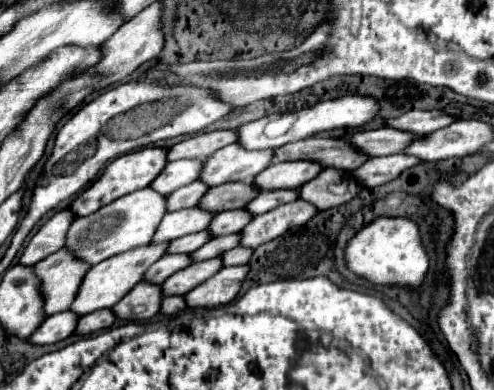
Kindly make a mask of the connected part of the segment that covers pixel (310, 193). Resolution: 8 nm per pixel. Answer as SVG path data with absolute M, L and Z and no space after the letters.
M324 169L322 173L318 173L318 177L306 181L300 187L300 199L324 211L354 199L360 191L362 187L356 185L356 181L346 171Z

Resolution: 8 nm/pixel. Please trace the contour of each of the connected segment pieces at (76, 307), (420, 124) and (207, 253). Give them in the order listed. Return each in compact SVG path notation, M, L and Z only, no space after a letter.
M154 243L152 245L144 245L144 247L130 249L126 253L120 253L118 257L110 257L108 261L102 261L98 265L90 267L88 273L86 273L86 277L82 279L80 287L78 287L78 293L74 297L74 303L70 305L70 311L76 313L78 317L84 317L86 313L114 307L126 293L132 291L132 287L138 281L142 281L144 271L166 253L166 247L168 247L168 243L162 243L162 245L154 245Z
M408 111L400 117L394 119L386 119L384 127L394 127L400 131L408 131L408 133L416 133L416 135L424 135L436 129L442 129L446 125L450 125L454 121L454 117L440 113L440 111Z
M234 233L234 235L226 235L226 237L216 237L212 241L208 241L206 245L202 245L202 249L196 249L190 257L194 257L192 263L198 263L198 261L206 261L206 259L212 259L212 257L220 257L224 251L230 251L238 245L238 239L240 235Z

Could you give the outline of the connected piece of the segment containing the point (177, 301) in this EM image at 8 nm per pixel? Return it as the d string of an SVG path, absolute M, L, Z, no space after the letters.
M164 297L162 299L162 315L178 315L178 313L182 313L186 309L186 301L184 301L184 297Z

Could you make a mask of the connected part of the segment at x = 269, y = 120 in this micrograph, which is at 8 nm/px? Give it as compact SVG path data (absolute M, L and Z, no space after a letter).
M346 95L346 97L338 97L332 101L320 101L312 107L300 109L300 111L292 111L292 113L272 113L266 115L262 119L244 123L236 129L238 133L238 145L242 145L244 149L276 149L282 147L286 143L292 141L300 141L300 139L308 139L316 133L328 131L328 129L338 129L338 127L358 127L368 123L374 113L378 111L378 103L372 97L360 97L360 95Z

